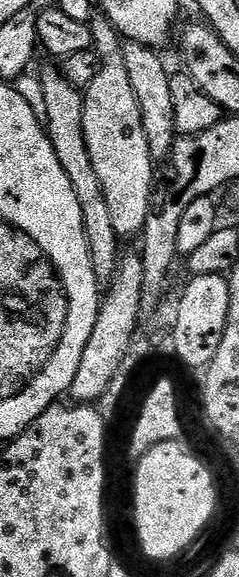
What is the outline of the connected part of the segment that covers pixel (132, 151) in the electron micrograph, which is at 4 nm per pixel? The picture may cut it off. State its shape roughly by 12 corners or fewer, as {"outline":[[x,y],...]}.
{"outline":[[91,24],[104,56],[84,91],[86,145],[114,229],[139,236],[154,160],[121,36]]}

